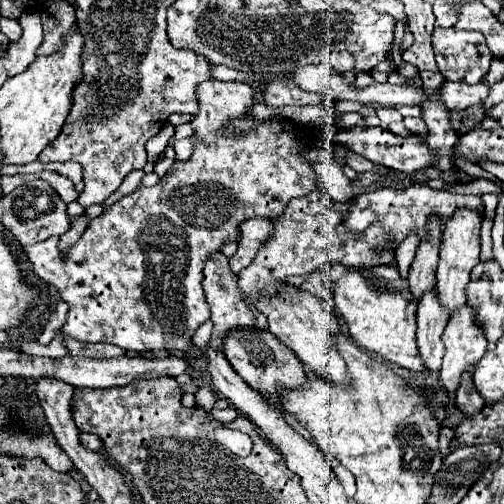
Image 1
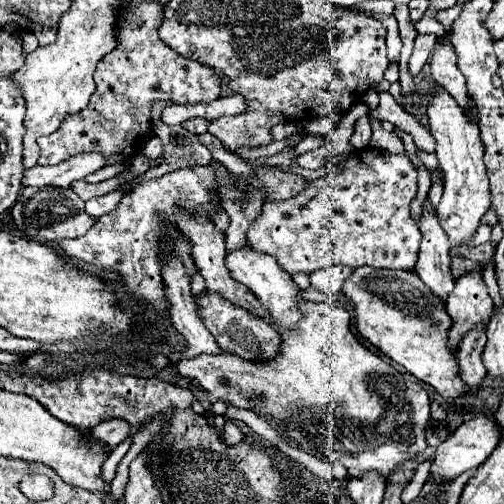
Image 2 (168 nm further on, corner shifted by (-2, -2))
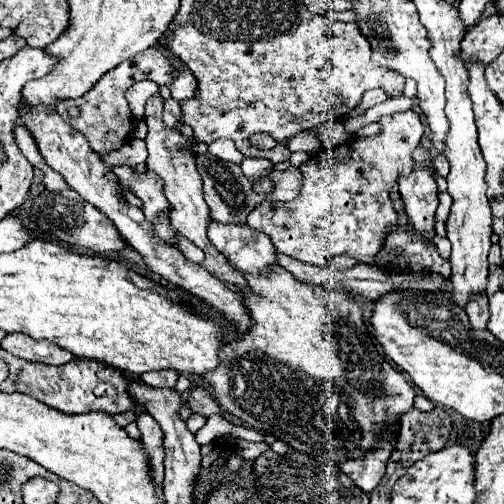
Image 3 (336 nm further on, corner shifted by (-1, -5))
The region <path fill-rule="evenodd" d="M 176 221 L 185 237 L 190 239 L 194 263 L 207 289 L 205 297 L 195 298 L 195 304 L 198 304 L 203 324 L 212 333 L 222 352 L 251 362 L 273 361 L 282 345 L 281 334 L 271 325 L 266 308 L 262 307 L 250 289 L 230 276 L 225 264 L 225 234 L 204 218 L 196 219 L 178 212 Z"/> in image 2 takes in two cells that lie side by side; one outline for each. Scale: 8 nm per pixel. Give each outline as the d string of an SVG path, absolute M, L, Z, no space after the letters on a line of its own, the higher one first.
M178 212L176 221L185 237L190 239L192 257L194 258L194 263L196 263L197 271L200 271L200 275L204 278L206 289L211 293L222 296L223 301L229 301L231 305L246 309L249 313L254 314L255 317L268 317L266 308L262 307L250 289L230 276L230 271L228 271L225 264L227 254L225 249L225 234L216 229L212 222L208 222L204 218L196 219Z
M208 290L205 297L195 298L195 304L198 304L203 324L212 333L223 353L237 355L251 362L273 361L279 355L282 345L281 334L275 326L271 325L268 317L255 317L246 309L231 305L229 301L223 301L222 296Z

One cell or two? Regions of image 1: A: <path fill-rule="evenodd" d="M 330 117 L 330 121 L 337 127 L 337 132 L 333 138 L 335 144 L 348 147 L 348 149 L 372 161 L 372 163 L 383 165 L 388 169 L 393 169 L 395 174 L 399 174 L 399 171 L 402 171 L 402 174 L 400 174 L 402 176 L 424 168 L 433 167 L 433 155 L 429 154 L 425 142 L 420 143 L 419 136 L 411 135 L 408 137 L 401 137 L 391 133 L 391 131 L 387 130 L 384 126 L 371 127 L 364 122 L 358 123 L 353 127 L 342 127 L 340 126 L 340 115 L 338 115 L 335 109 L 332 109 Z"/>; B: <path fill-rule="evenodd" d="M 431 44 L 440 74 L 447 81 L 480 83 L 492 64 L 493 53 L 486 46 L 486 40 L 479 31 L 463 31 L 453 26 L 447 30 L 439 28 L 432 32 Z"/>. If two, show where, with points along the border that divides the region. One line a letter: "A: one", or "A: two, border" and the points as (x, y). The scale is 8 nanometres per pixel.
A: one
B: one

